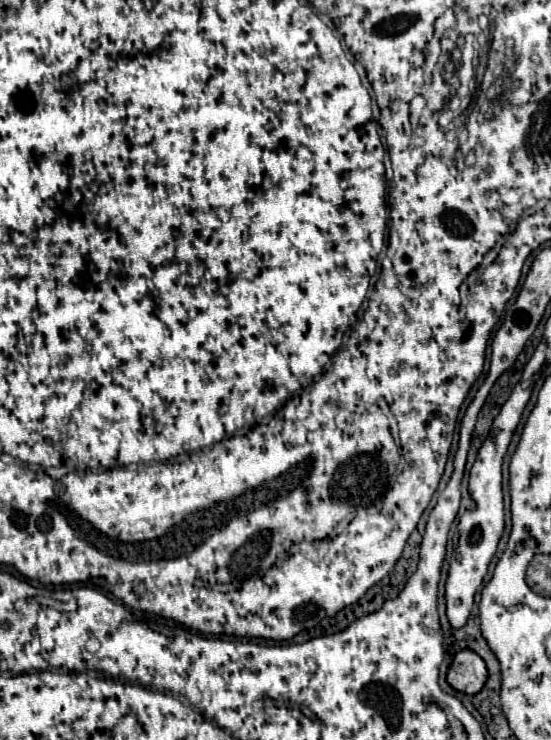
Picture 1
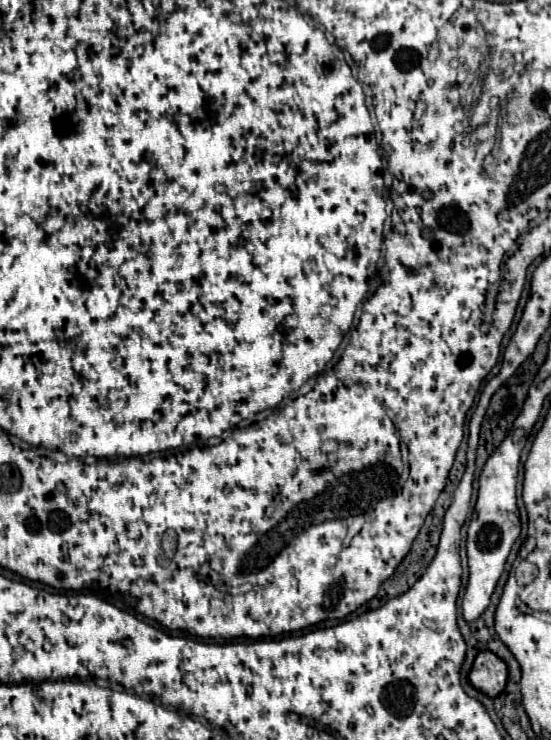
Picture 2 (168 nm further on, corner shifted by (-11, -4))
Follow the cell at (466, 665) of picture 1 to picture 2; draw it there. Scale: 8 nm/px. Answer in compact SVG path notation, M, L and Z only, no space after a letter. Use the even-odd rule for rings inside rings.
M489 650L477 654L473 668L469 672L469 682L483 694L495 698L505 690L505 680L509 672L505 670L505 662Z

